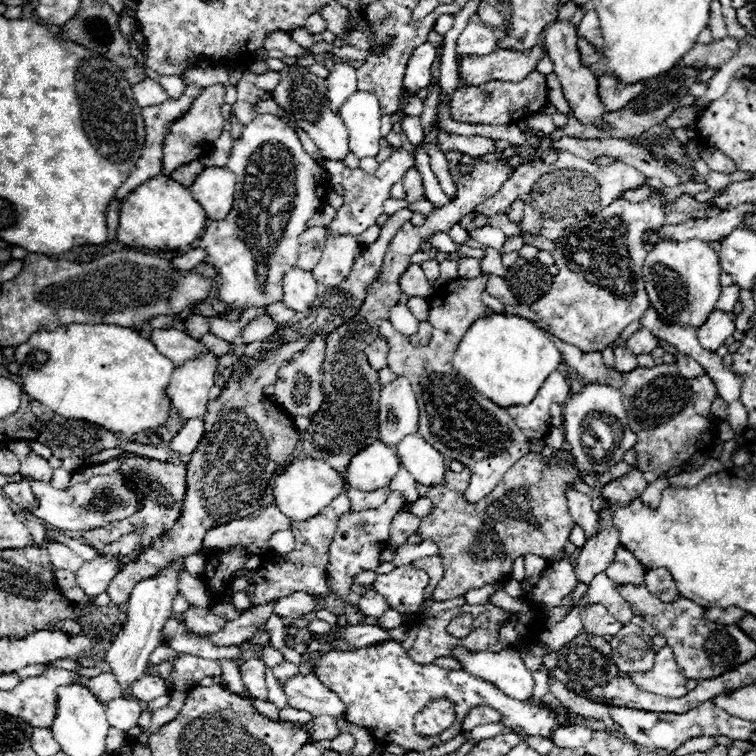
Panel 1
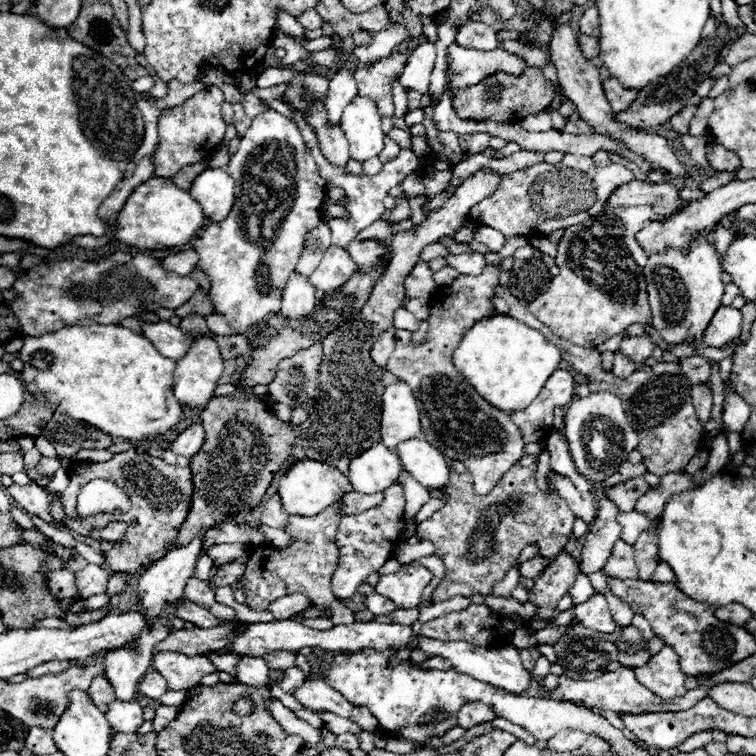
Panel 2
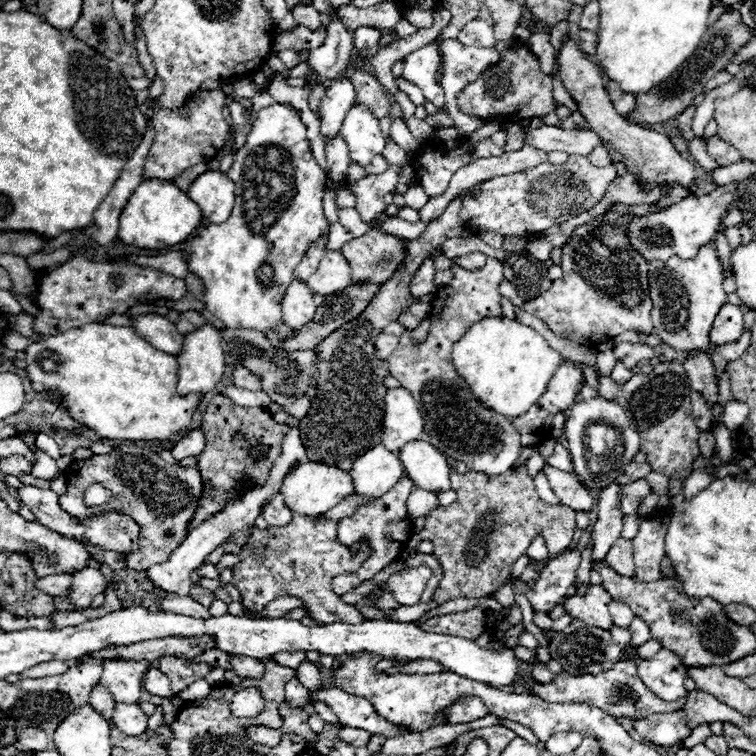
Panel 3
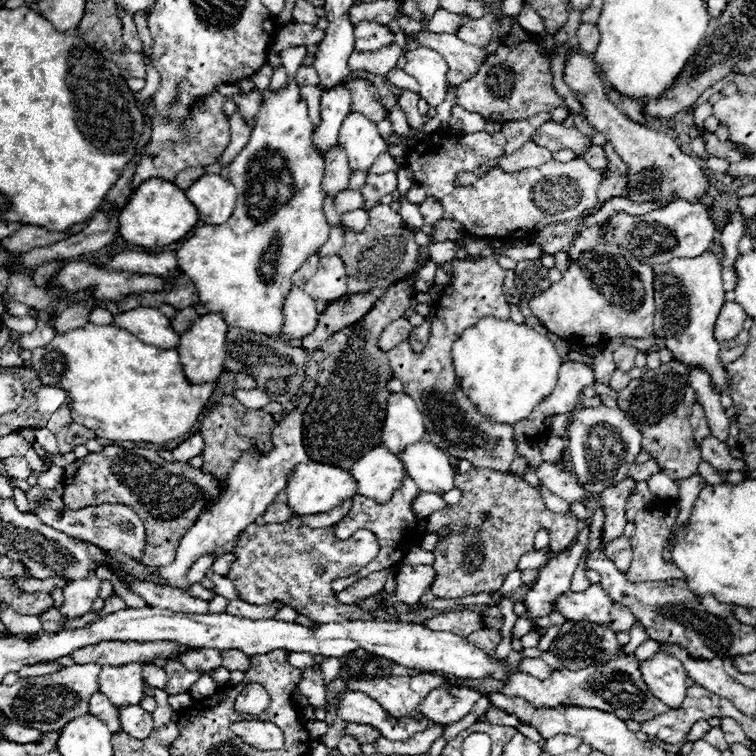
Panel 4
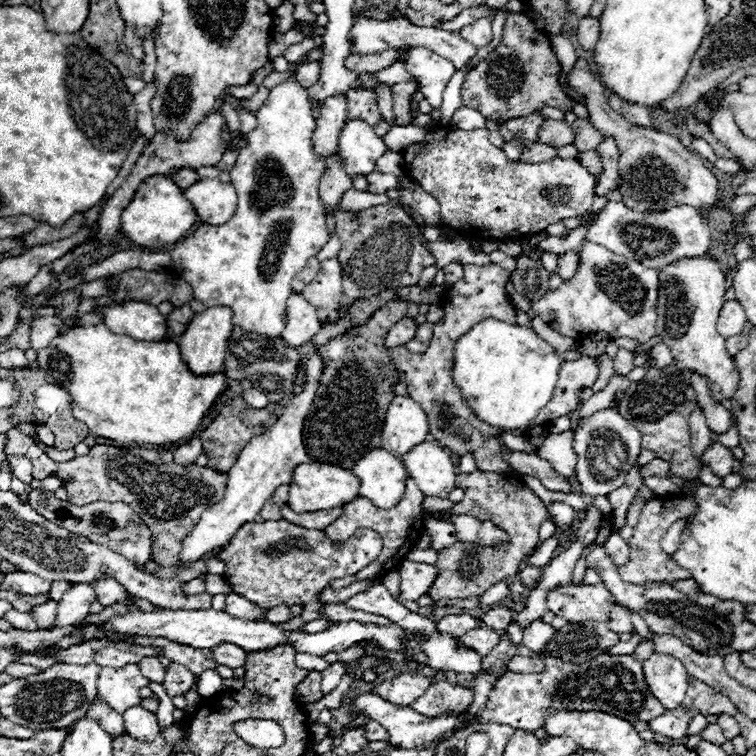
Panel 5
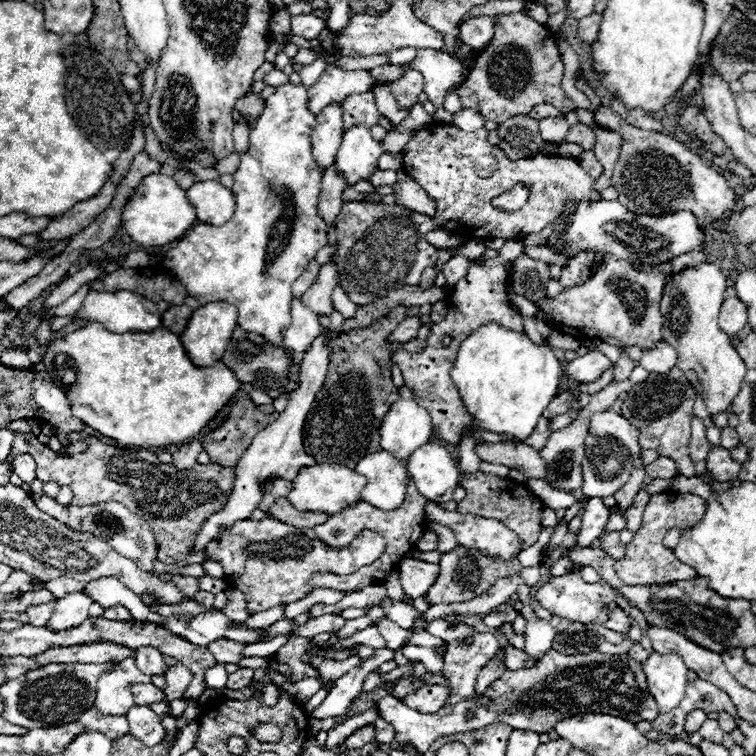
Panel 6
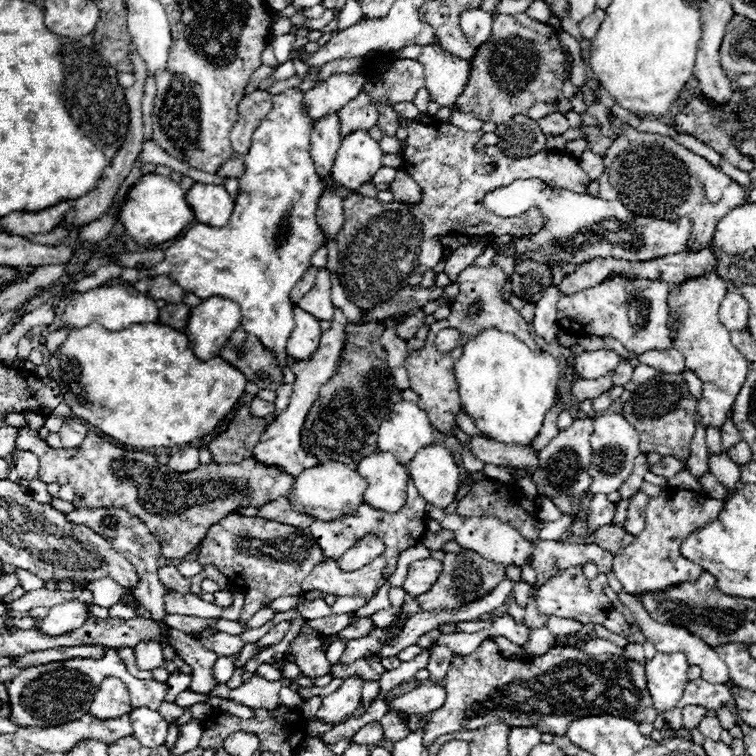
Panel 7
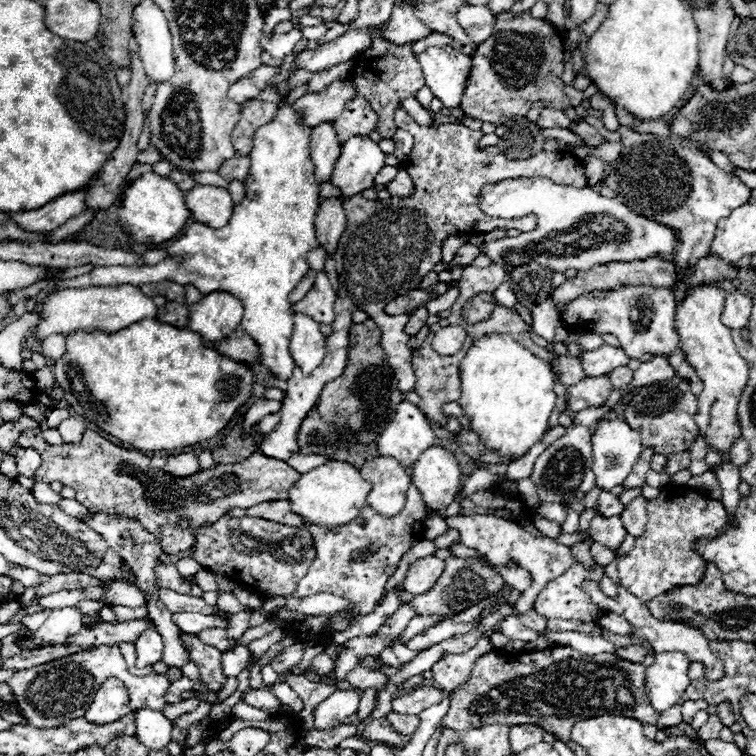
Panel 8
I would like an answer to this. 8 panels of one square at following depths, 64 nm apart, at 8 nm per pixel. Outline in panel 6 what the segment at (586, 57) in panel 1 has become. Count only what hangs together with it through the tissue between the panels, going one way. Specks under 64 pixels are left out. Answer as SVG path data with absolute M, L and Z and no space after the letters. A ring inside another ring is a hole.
M598 12L586 16L586 18L582 18L582 20L578 22L578 36L584 40L584 44L590 46L590 44L596 40L600 22L602 22L602 14L598 14Z

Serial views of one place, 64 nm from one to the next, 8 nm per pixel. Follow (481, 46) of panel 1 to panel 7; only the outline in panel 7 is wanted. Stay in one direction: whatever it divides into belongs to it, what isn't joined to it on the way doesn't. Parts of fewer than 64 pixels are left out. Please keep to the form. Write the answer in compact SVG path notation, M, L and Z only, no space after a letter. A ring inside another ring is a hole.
M482 8L464 10L460 14L460 26L472 46L482 46L492 36L492 14Z

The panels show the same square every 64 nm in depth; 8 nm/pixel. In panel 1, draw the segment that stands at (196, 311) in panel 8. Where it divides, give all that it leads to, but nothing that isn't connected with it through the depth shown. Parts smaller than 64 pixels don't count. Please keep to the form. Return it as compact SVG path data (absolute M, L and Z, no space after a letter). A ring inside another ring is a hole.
M206 350L204 356L184 362L172 374L166 394L172 398L176 412L184 418L202 418L208 404L208 392L214 386L220 360L214 352Z

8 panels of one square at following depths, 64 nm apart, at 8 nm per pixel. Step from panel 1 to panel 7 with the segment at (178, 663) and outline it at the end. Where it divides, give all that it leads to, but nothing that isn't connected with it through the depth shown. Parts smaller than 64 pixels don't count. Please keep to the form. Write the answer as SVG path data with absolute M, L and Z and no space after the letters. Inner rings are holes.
M172 672L170 674L170 678L166 680L166 700L168 702L174 702L176 700L176 696L180 694L180 692L184 692L184 690L188 690L190 688L190 676L186 676L186 674L182 674L182 672Z

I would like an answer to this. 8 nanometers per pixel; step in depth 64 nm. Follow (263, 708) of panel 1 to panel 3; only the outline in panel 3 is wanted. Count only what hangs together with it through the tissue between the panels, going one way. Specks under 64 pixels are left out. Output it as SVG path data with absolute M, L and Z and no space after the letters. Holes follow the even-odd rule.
M282 704L280 706L280 714L284 716L284 724L282 724L282 732L294 732L300 734L306 742L310 742L310 746L316 744L316 734L310 730L308 726L308 714L304 710L292 708L290 704Z

